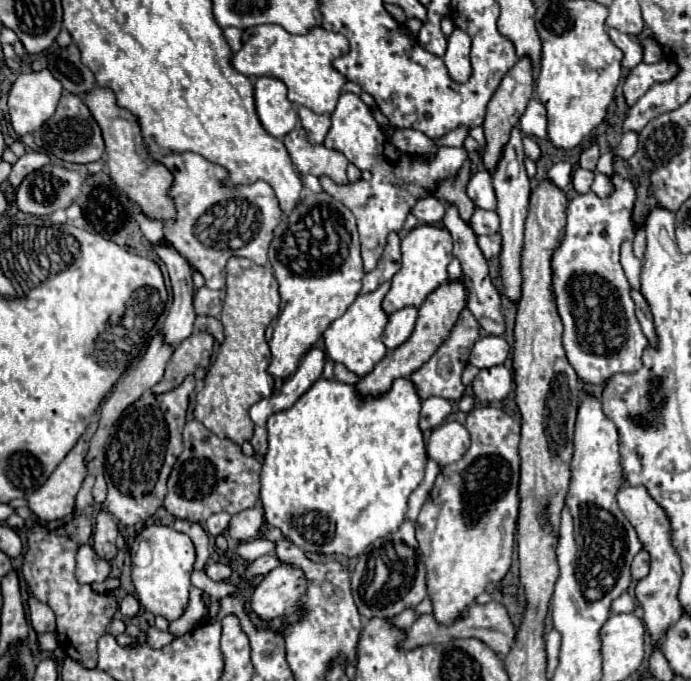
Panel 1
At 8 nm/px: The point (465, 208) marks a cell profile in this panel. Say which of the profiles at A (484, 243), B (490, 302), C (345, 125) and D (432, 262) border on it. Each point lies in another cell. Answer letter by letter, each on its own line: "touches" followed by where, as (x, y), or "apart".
A: apart
B: touches (458, 211)
C: touches (450, 176)
D: apart

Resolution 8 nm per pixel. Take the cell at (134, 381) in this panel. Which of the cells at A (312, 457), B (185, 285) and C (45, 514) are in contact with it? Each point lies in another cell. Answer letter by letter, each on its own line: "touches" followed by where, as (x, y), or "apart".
A: apart
B: touches (166, 341)
C: touches (88, 450)

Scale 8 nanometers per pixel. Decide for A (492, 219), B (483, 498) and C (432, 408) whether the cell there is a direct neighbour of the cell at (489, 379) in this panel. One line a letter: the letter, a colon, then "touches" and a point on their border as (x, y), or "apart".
A: apart
B: touches (487, 404)
C: apart

